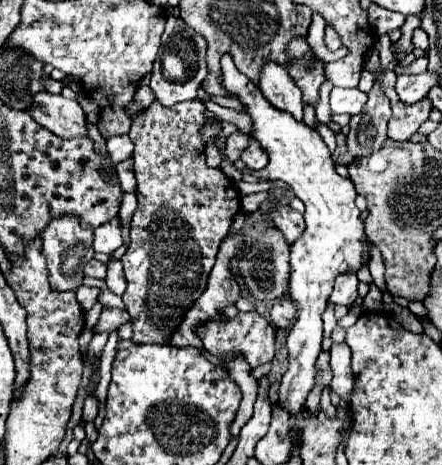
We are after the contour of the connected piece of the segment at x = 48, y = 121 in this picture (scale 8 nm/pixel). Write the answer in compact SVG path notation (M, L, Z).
M41 92L41 96L37 96L37 108L33 108L29 114L39 126L63 140L87 136L85 112L75 100Z

